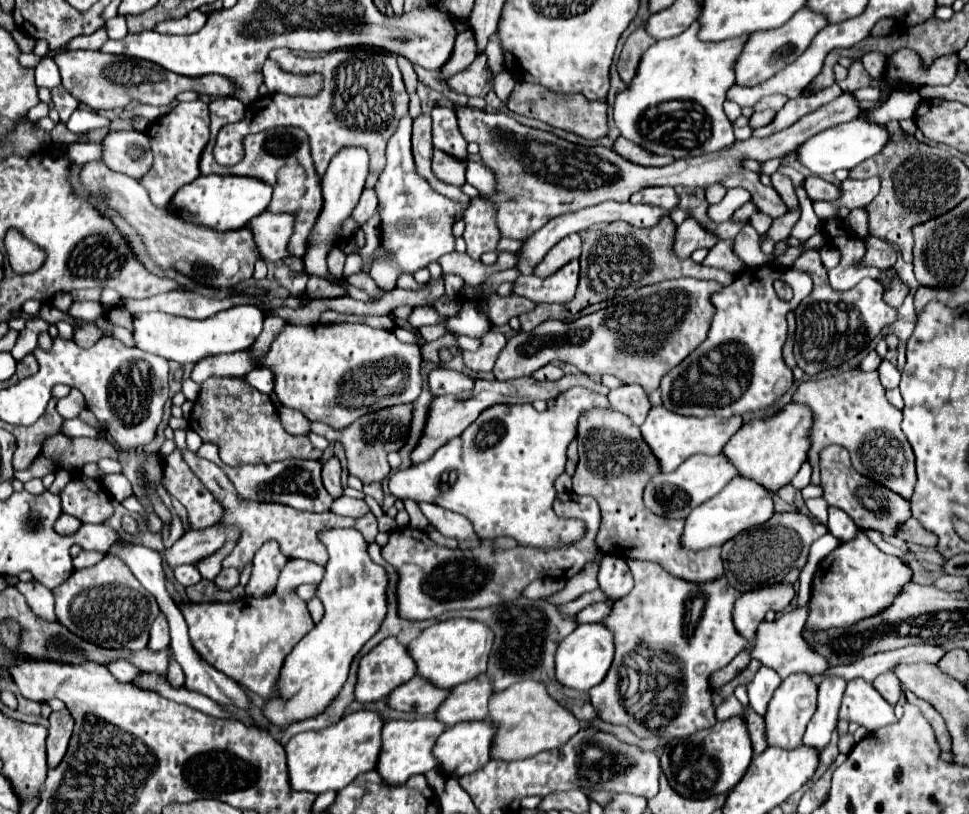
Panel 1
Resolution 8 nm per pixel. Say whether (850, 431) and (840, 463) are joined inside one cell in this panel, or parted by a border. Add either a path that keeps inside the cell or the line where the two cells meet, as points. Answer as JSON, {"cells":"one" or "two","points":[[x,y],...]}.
{"cells":"two","points":[[820,485],[820,452],[831,445],[843,446],[850,453],[852,466],[860,474],[876,481]]}

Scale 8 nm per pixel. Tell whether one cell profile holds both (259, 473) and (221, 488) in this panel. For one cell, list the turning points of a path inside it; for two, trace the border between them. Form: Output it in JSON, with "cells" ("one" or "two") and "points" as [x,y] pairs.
{"cells":"two","points":[[199,456],[217,464],[228,475],[229,481],[232,481],[233,487],[237,490],[241,499],[284,505]]}

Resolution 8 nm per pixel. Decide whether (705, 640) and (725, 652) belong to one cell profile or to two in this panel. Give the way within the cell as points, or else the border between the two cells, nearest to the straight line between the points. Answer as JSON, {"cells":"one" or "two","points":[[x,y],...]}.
{"cells":"one","points":[[700,649],[718,651]]}

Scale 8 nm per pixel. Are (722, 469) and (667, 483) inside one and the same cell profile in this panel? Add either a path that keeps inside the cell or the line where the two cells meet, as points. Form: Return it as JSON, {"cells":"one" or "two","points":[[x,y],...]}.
{"cells":"one","points":[[693,472]]}

